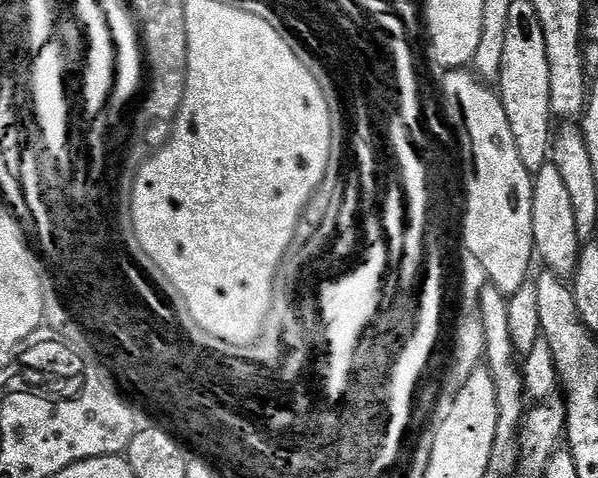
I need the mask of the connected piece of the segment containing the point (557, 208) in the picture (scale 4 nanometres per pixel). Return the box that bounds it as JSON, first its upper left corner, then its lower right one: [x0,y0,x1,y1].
[532,163,582,277]

